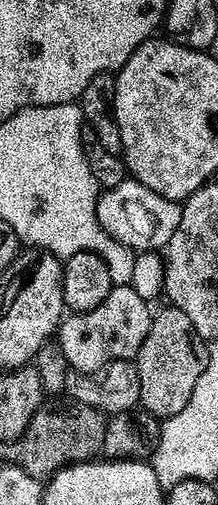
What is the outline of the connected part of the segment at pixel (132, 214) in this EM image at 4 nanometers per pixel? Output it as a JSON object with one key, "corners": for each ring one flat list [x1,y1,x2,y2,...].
{"corners":[[125,179,118,186,109,187,100,194,94,203,94,214,98,217,100,228,125,247,131,247,134,251,165,248,174,230,178,229,183,204,154,193,136,180]]}

